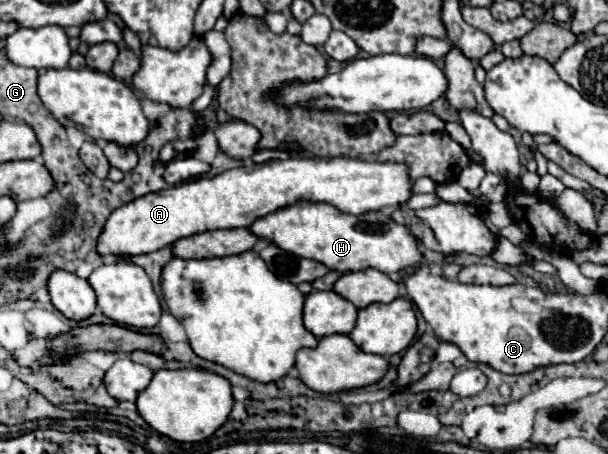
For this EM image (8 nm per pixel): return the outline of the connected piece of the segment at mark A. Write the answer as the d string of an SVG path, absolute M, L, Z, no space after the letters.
M350 157L336 159L286 159L236 167L196 181L186 181L164 191L138 197L108 217L98 237L100 255L142 255L172 245L180 237L212 229L250 227L256 219L298 201L328 203L352 215L396 207L412 195L412 179L404 163L358 161Z

